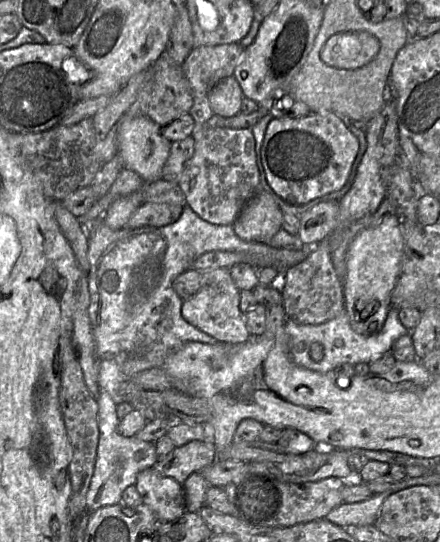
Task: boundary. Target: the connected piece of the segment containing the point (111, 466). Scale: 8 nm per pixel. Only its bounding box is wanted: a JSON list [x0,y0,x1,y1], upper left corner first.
[86,390,159,510]

